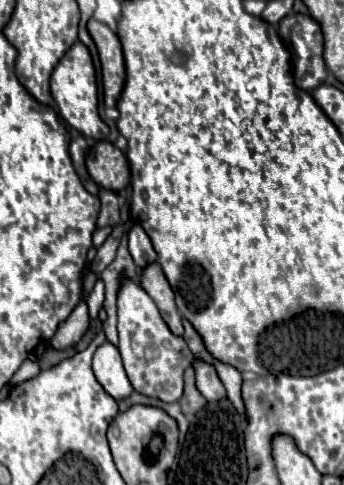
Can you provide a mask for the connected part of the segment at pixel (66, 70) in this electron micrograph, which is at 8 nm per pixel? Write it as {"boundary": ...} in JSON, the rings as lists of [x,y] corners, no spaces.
{"boundary":[[[76,41],[64,57],[58,61],[58,65],[52,71],[50,77],[50,91],[58,105],[58,111],[66,123],[70,123],[74,129],[78,129],[84,137],[92,137],[96,141],[108,137],[108,125],[98,115],[98,85],[96,85],[96,69],[92,63],[92,55],[88,47],[80,41]]]}

